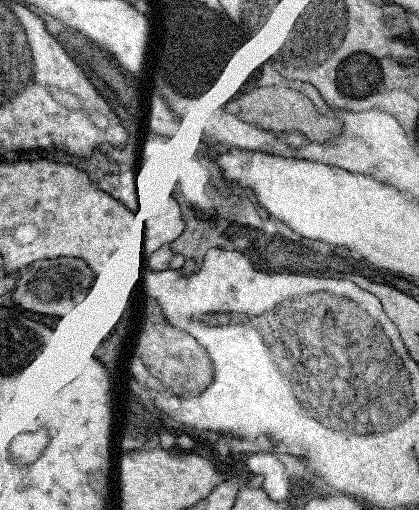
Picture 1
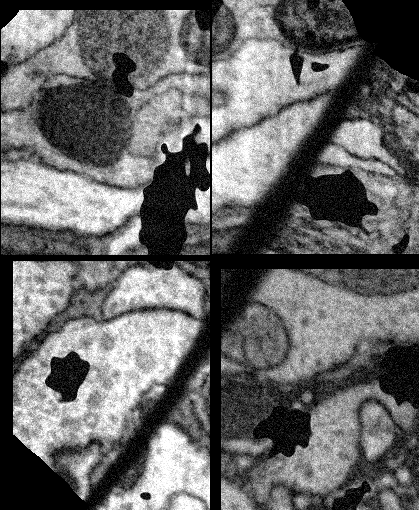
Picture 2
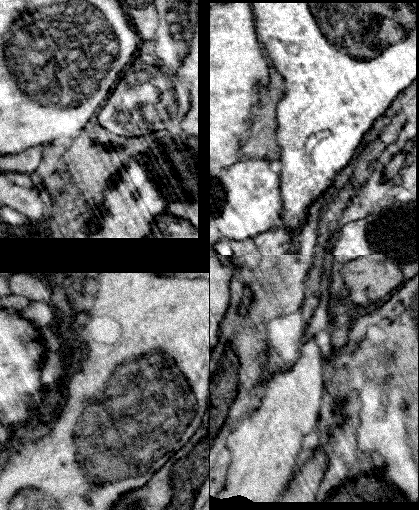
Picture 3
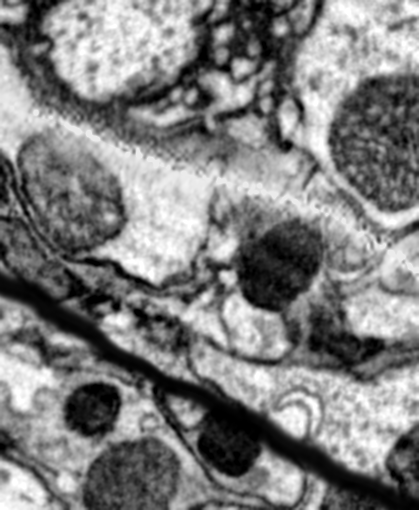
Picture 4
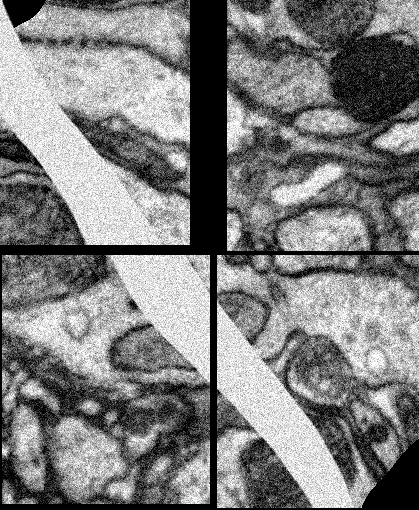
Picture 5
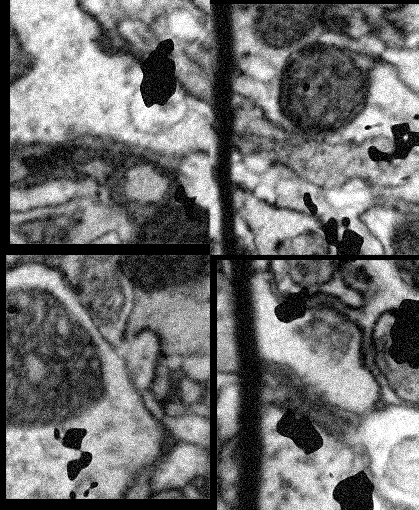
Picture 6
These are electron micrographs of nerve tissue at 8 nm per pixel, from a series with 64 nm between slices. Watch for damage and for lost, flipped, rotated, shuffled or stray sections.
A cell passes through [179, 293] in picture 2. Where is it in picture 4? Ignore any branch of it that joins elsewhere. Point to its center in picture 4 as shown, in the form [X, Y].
[253, 331]

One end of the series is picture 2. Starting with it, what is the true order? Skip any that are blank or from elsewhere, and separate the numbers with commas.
2, 1, 5, 3, 4, 6

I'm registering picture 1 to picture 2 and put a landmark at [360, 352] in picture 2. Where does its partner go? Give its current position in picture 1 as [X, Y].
[254, 450]

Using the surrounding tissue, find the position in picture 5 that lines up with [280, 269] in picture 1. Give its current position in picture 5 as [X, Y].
[154, 186]

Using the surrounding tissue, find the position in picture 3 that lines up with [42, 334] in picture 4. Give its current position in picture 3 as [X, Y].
[331, 426]

